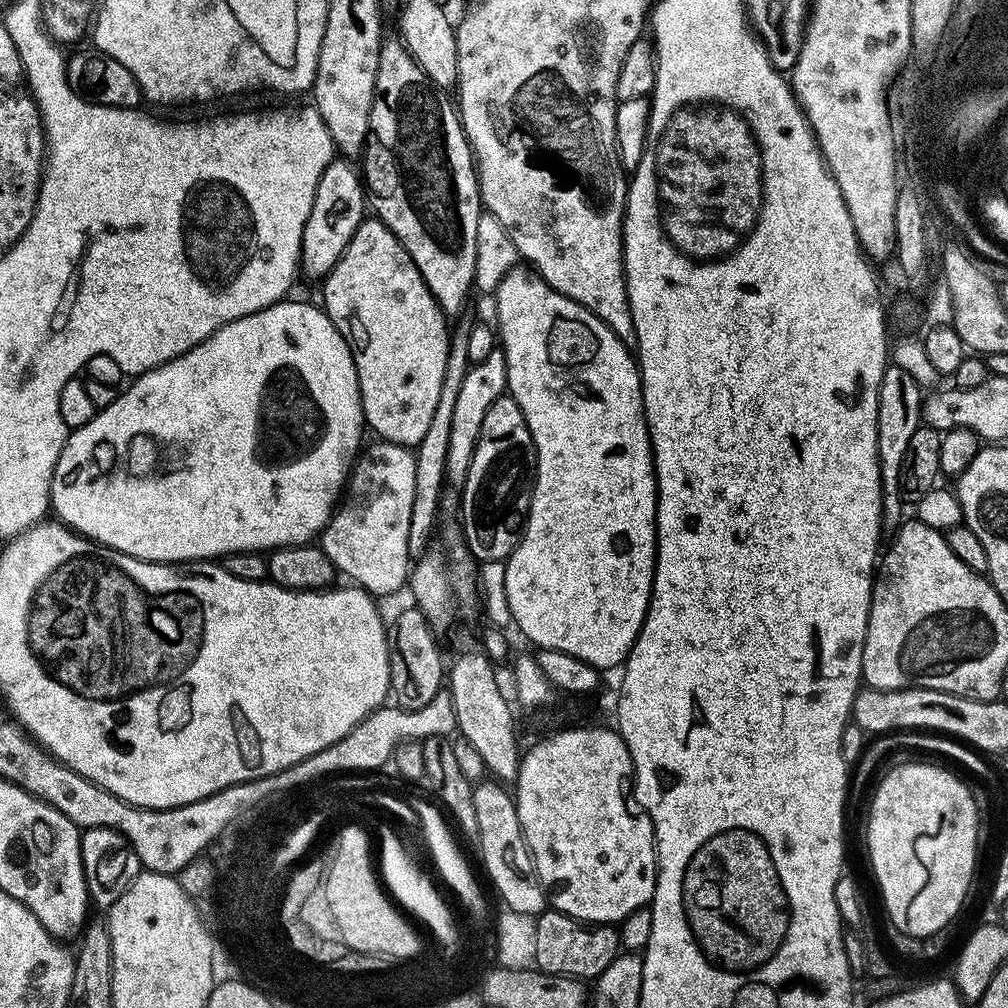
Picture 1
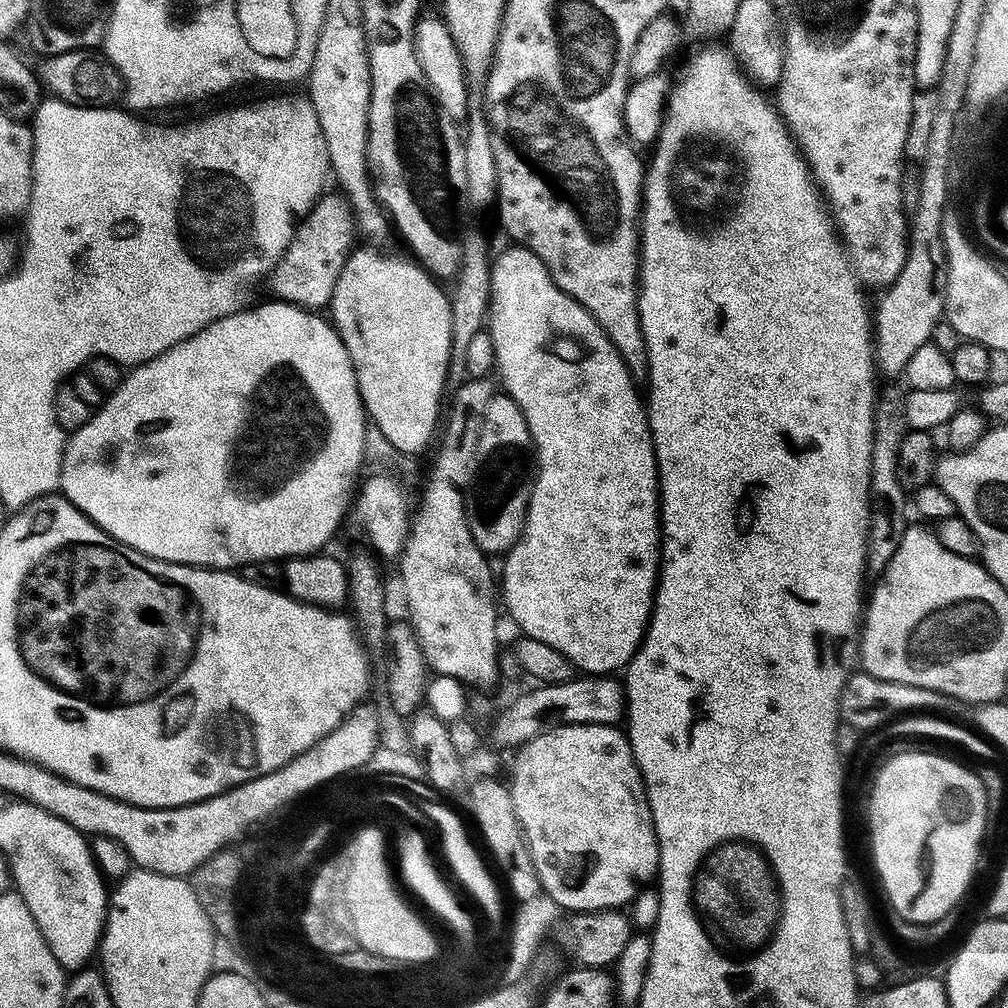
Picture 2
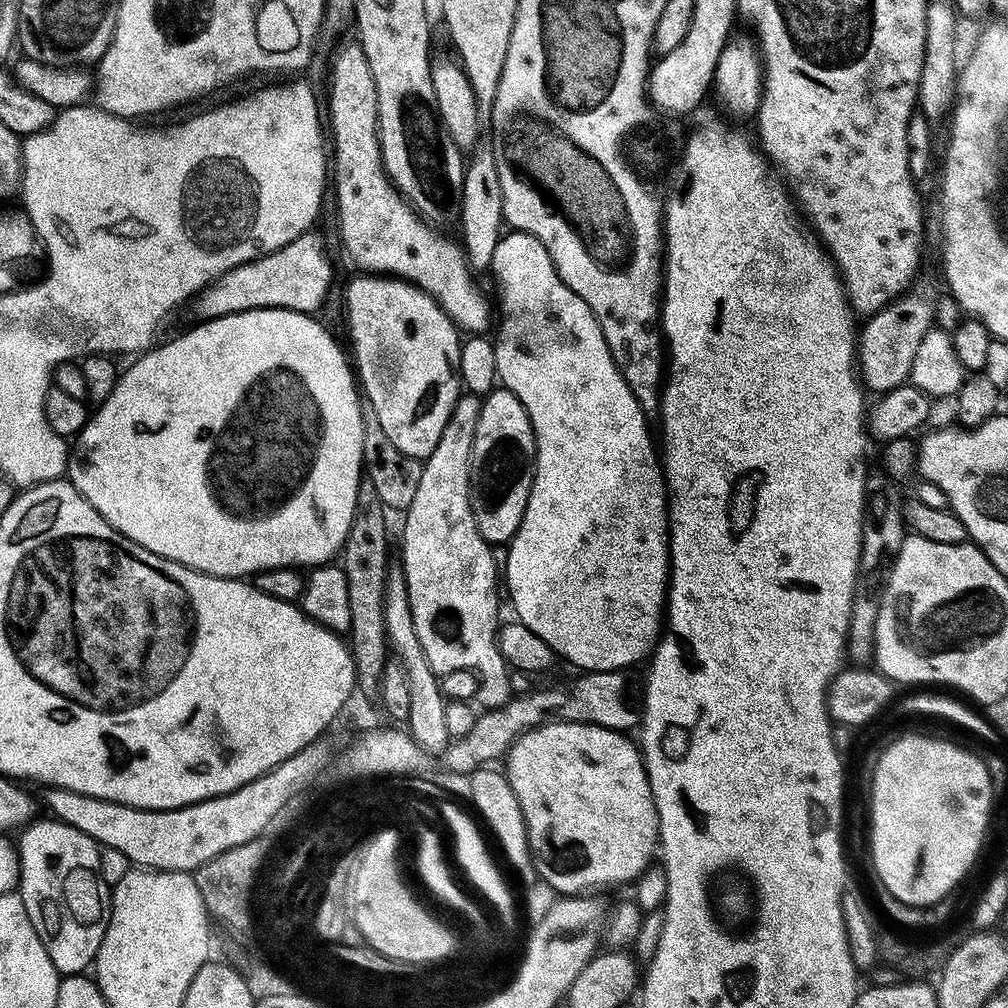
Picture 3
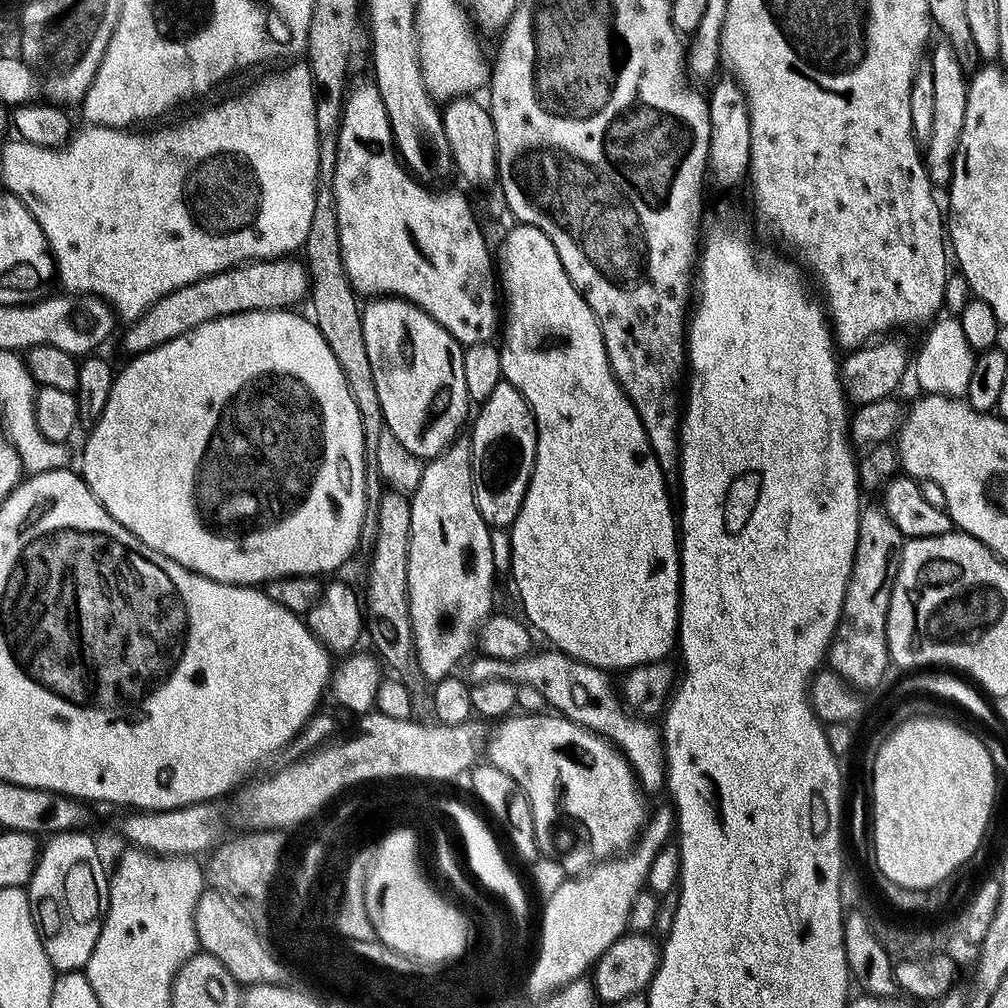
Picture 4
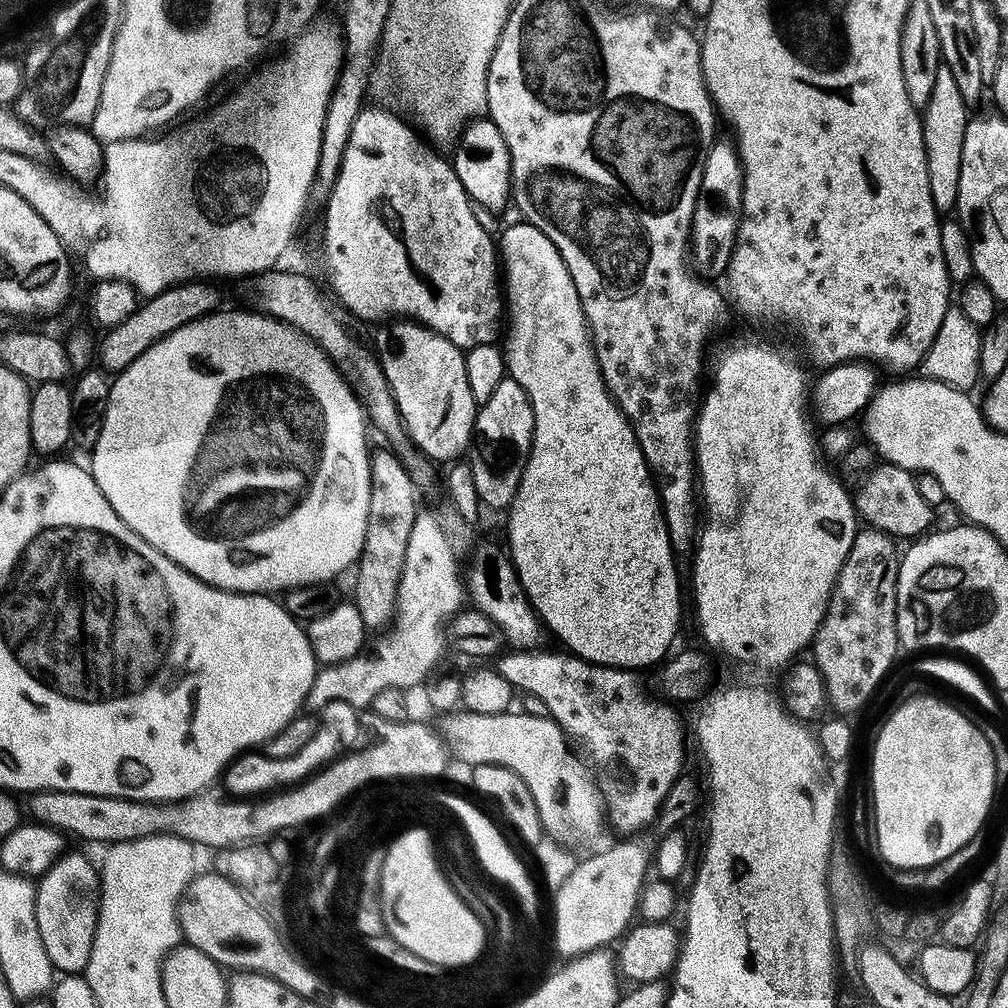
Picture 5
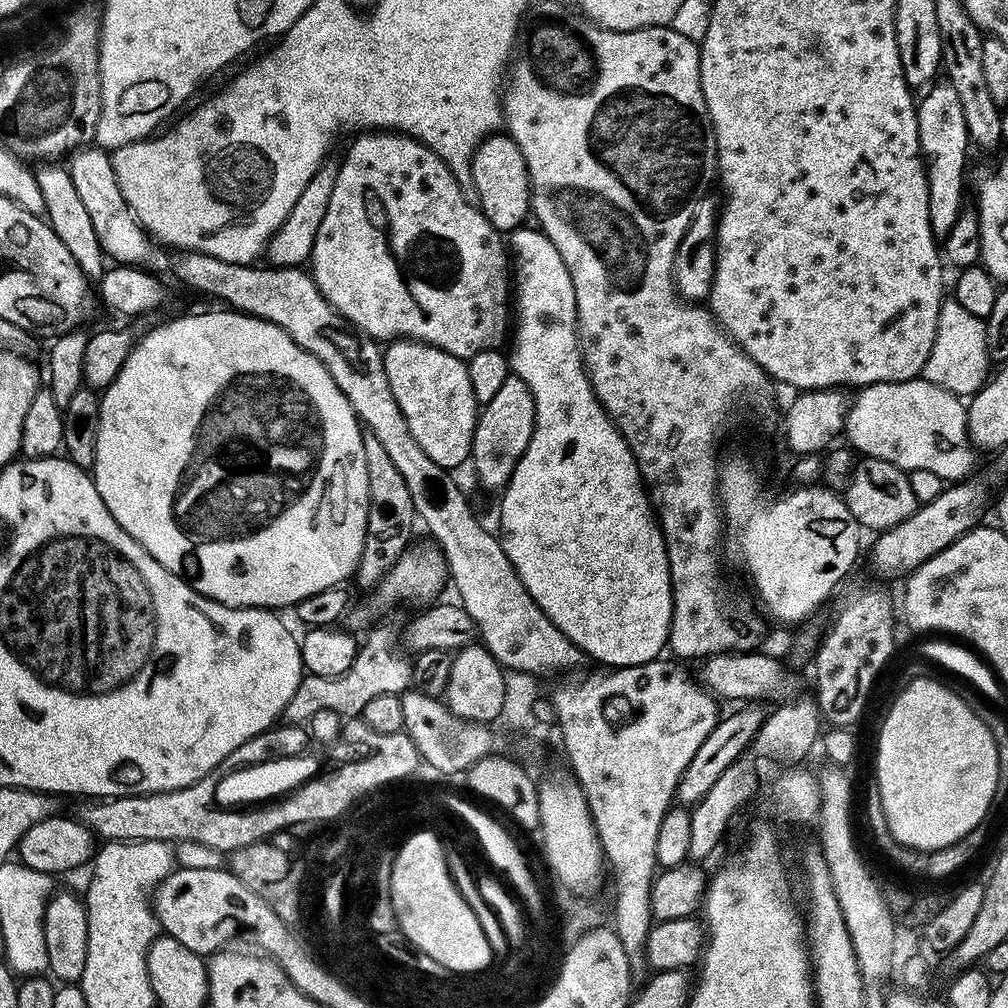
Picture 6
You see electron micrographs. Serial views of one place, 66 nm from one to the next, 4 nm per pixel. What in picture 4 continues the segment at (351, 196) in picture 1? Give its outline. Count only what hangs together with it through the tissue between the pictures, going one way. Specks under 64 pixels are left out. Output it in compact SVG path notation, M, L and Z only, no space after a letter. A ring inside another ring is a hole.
M257 258L213 276L190 282L170 294L160 296L149 308L127 325L124 348L128 354L151 352L168 340L185 336L191 328L239 312L288 310L309 295L308 269L296 258Z

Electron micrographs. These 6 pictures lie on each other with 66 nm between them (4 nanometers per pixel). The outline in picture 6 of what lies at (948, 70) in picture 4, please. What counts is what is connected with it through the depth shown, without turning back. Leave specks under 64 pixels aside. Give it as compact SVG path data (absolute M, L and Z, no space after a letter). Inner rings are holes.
M937 81L924 95L917 105L919 142L921 155L925 159L931 232L937 241L942 242L957 224L964 208L964 170L970 139L960 99L949 81Z

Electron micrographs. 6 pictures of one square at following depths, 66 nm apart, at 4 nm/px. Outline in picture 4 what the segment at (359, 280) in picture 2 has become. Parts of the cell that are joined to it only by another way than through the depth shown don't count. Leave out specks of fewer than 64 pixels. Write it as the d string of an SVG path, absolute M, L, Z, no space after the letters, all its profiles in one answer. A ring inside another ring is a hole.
M399 296L372 298L363 305L361 316L362 337L365 339L366 353L373 370L374 387L378 392L384 415L384 427L393 432L398 442L421 458L433 458L443 452L456 440L459 428L469 419L468 391L466 378L462 375L464 348L426 310L422 310L411 300L401 300Z

